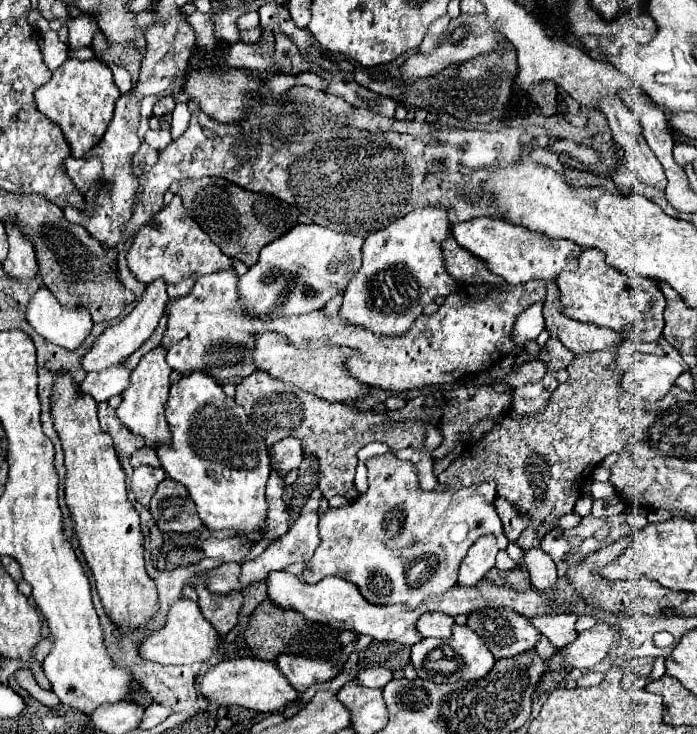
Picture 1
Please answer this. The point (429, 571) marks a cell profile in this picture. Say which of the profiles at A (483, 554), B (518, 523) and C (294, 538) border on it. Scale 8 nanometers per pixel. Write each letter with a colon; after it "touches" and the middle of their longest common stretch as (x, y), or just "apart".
A: touches (469, 548)
B: touches (500, 520)
C: touches (319, 542)

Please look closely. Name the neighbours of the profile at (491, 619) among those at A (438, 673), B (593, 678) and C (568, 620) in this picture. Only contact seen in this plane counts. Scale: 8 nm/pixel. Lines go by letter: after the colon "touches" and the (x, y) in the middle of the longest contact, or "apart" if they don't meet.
A: touches (481, 641)
B: apart
C: touches (534, 627)

